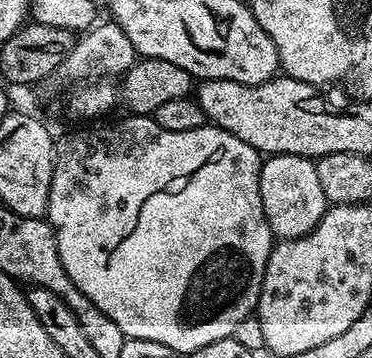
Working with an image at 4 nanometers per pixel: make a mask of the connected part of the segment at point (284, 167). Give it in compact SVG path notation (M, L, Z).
M276 155L267 157L260 165L262 210L273 237L293 240L304 237L324 217L328 203L319 185L315 161L307 156Z

